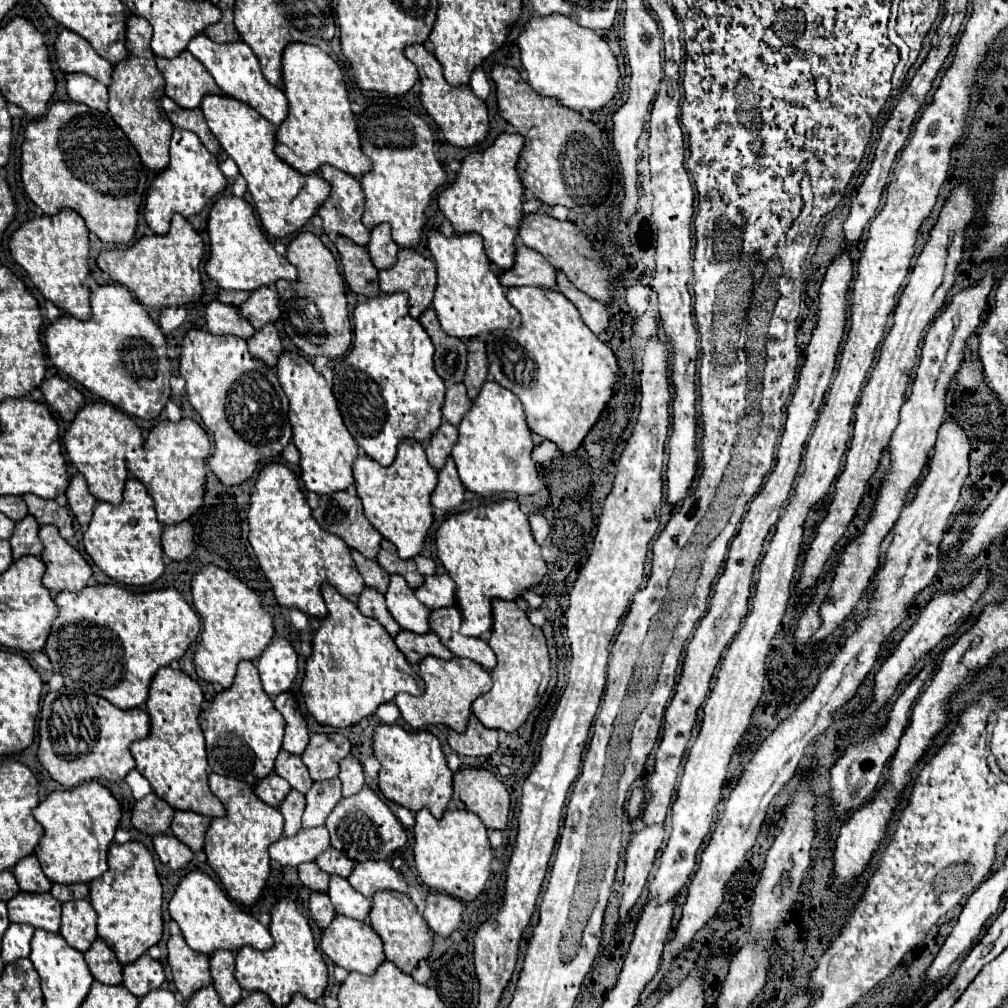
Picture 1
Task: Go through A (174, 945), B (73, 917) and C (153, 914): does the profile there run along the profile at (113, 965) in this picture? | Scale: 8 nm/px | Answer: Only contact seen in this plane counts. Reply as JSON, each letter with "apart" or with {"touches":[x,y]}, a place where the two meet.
{"A":"apart","B":{"touches":[90,945]},"C":{"touches":[112,950]}}

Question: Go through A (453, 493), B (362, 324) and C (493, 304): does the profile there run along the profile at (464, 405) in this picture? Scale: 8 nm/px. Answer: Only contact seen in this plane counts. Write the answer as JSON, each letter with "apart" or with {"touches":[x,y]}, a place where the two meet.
{"A":"apart","B":{"touches":[443,403]},"C":"apart"}

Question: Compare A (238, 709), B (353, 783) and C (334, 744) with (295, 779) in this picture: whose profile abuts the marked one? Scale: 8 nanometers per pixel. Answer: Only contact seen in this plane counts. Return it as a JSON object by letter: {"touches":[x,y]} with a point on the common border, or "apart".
{"A":{"touches":[275,759]},"B":"apart","C":{"touches":[306,768]}}

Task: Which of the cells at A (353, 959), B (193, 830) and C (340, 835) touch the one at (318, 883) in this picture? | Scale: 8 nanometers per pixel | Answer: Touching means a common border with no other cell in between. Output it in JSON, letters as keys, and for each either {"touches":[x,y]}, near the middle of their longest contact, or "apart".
{"A":"apart","B":"apart","C":"apart"}

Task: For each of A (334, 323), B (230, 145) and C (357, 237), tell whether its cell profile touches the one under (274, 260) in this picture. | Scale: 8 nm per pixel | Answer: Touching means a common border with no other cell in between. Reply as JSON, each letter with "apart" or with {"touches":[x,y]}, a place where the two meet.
{"A":{"touches":[296,272]},"B":{"touches":[258,219]},"C":"apart"}

